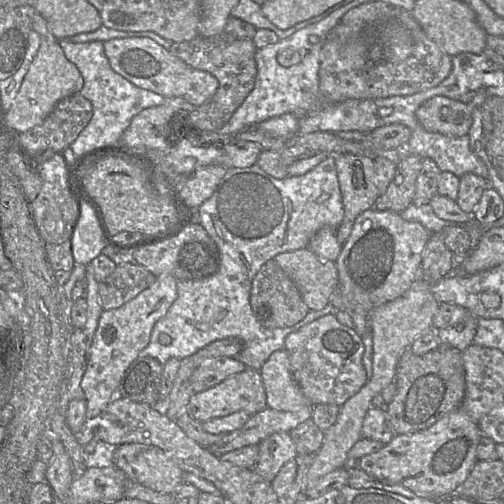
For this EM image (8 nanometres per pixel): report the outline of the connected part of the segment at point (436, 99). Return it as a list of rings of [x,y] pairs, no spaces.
[[[434,96],[415,112],[419,124],[428,132],[449,137],[467,135],[473,123],[466,103],[445,96]]]

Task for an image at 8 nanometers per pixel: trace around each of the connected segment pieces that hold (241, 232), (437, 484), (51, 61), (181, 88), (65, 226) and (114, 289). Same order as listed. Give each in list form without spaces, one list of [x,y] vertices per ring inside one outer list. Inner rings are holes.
[[[328,155],[322,162],[320,162],[316,167],[314,167],[312,170],[308,171],[307,173],[299,176],[287,176],[283,179],[277,179],[266,173],[264,170],[262,170],[257,164],[254,164],[250,167],[245,168],[229,168],[227,169],[227,172],[223,176],[223,178],[220,180],[219,184],[217,185],[213,195],[204,201],[202,205],[199,208],[196,208],[197,210],[197,220],[207,231],[209,236],[212,238],[212,240],[215,242],[215,244],[218,247],[219,251],[219,267],[215,274],[212,276],[201,279],[201,280],[178,280],[177,282],[177,298],[171,305],[171,307],[168,309],[167,313],[160,318],[154,325],[150,342],[148,345],[142,349],[139,353],[139,357],[152,357],[155,358],[164,366],[164,364],[170,359],[170,358],[178,358],[183,359],[185,357],[188,357],[206,345],[220,339],[224,339],[227,337],[238,337],[242,339],[243,341],[243,349],[241,352],[236,354],[233,358],[236,360],[241,361],[245,364],[247,368],[251,368],[254,370],[260,370],[263,364],[266,362],[266,360],[269,358],[269,356],[277,351],[284,349],[284,341],[287,335],[289,335],[292,332],[297,331],[302,326],[322,317],[329,313],[334,313],[334,306],[329,302],[323,309],[321,310],[310,310],[307,315],[300,320],[298,323],[296,323],[293,326],[290,327],[284,327],[284,328],[273,328],[269,329],[264,326],[262,326],[257,319],[255,318],[251,305],[250,305],[250,291],[252,286],[252,281],[261,268],[263,264],[265,264],[268,260],[274,259],[274,257],[280,253],[298,250],[302,248],[307,248],[309,241],[311,237],[319,231],[321,228],[325,226],[330,226],[333,228],[338,228],[344,218],[344,206],[342,202],[342,196],[340,192],[339,187],[339,181],[337,178],[337,172],[336,172],[336,166],[335,166],[335,159],[334,155]],[[165,333],[171,337],[171,343],[169,345],[162,345],[159,341],[159,336]]]
[[[460,408],[448,413],[430,427],[410,434],[394,435],[390,442],[373,453],[361,457],[357,466],[368,475],[387,483],[404,486],[418,496],[441,500],[457,493],[477,461],[476,449],[481,438],[477,424]]]
[[[38,12],[32,19],[32,29],[40,34],[41,46],[10,109],[4,115],[6,128],[14,133],[41,125],[61,100],[79,93],[84,85],[80,71],[66,58],[59,40],[49,29],[46,19]]]
[[[146,37],[114,38],[103,43],[112,69],[137,87],[163,97],[182,97],[200,106],[216,93],[219,82],[212,74],[194,69],[157,42]]]
[[[45,152],[36,157],[34,166],[42,179],[42,187],[37,197],[30,203],[30,213],[45,243],[60,244],[71,239],[80,216],[80,203],[72,178],[73,172],[62,153]]]
[[[122,263],[117,265],[111,275],[98,282],[99,301],[102,308],[104,310],[111,310],[121,307],[151,286],[156,278],[153,273],[136,263]]]

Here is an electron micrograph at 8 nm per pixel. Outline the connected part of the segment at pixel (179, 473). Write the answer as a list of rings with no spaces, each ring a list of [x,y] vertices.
[[[140,443],[116,447],[113,463],[130,479],[157,492],[172,494],[184,483],[184,471],[161,448]]]

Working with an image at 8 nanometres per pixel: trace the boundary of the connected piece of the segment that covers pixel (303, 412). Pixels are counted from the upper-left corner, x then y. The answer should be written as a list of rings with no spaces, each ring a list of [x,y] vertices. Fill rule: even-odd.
[[[312,404],[297,411],[280,411],[266,407],[249,417],[239,429],[226,433],[223,438],[206,447],[214,455],[222,455],[244,446],[258,444],[276,432],[290,432],[299,424],[310,419]]]

